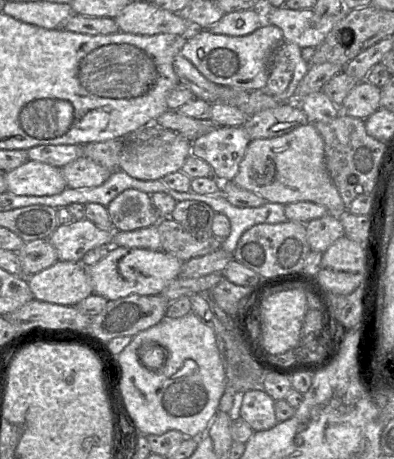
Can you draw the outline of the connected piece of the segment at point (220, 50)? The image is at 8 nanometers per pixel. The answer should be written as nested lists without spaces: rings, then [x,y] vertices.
[[[268,22],[245,36],[215,34],[207,29],[192,32],[180,54],[209,81],[233,88],[264,90],[268,80],[268,58],[284,41],[282,30]]]

